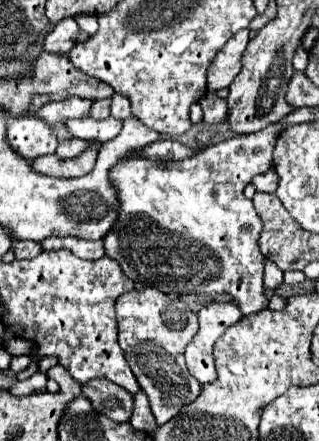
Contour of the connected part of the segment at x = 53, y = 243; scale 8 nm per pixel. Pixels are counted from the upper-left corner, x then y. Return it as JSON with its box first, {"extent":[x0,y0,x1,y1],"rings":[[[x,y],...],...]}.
{"extent":[41,236,105,260],"rings":[[[51,236],[49,240],[43,240],[41,246],[45,250],[59,250],[65,248],[69,252],[73,252],[77,258],[85,258],[85,260],[97,260],[105,256],[105,248],[103,248],[103,240],[81,240],[81,238],[57,238]]]}

